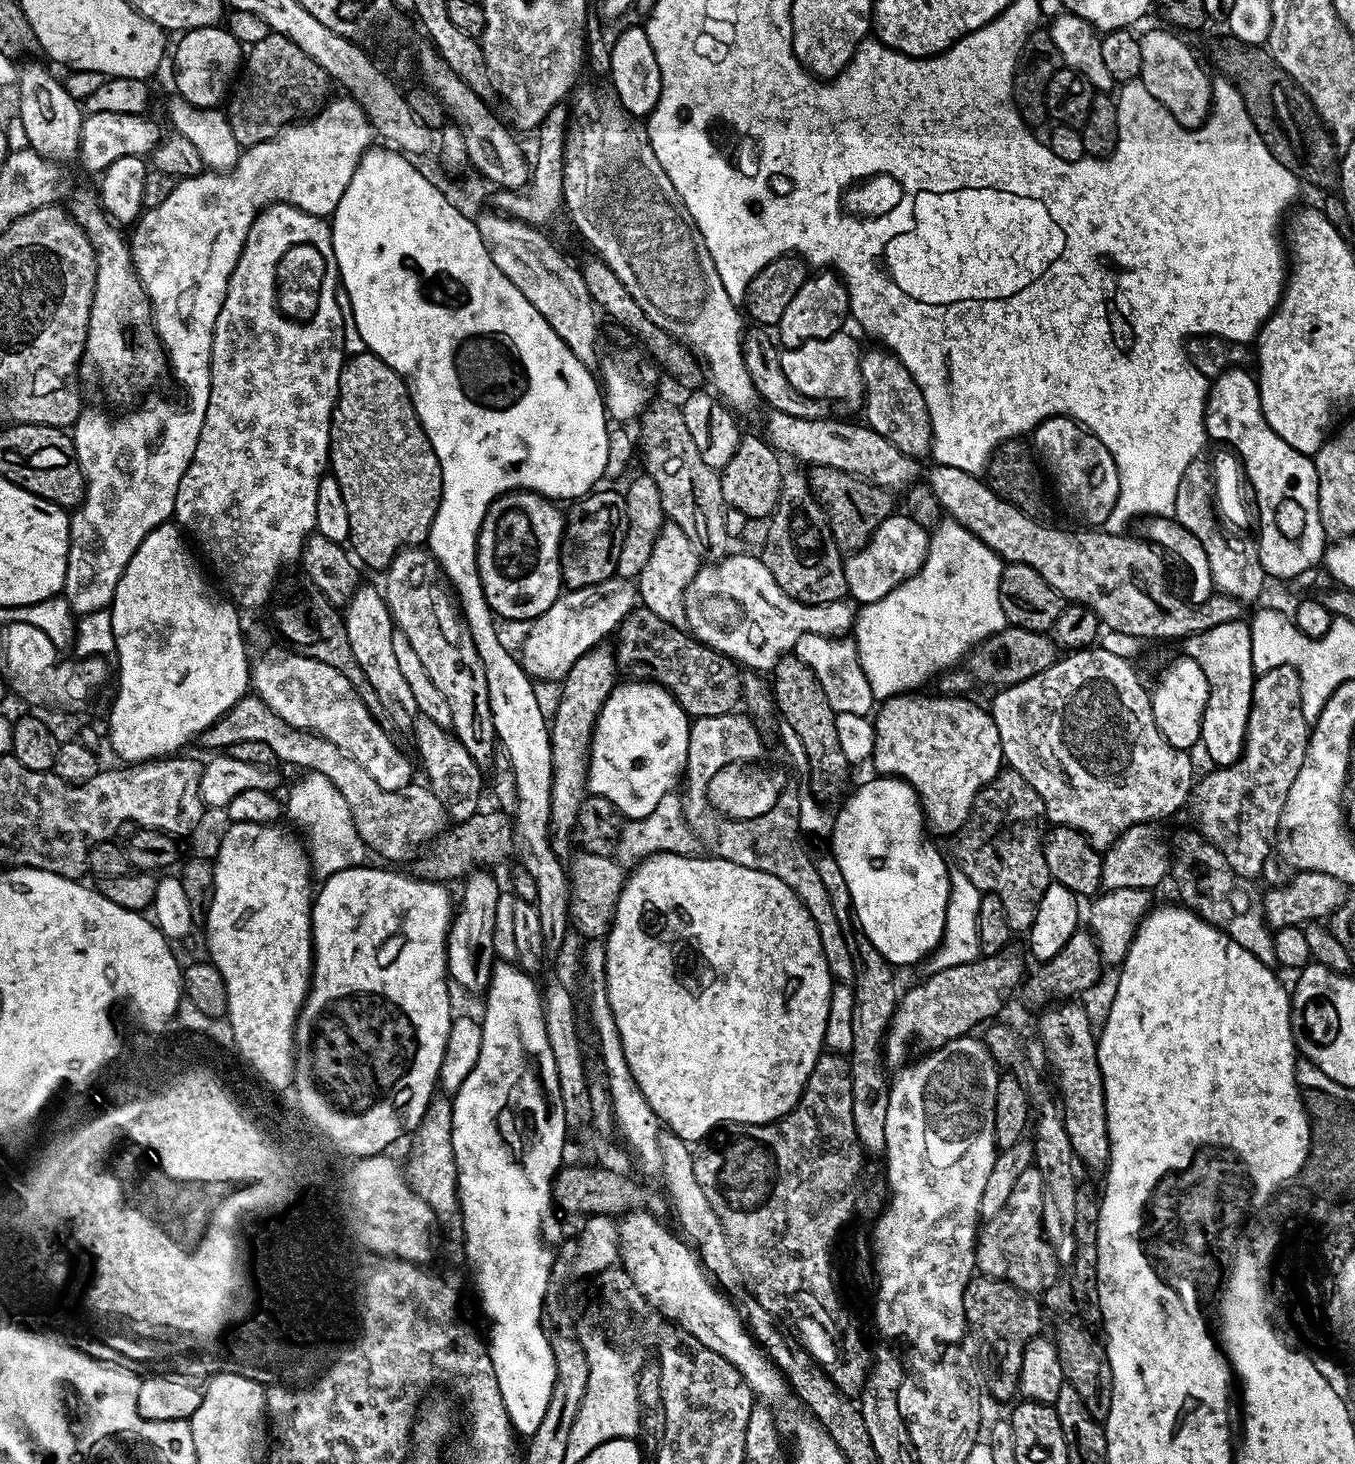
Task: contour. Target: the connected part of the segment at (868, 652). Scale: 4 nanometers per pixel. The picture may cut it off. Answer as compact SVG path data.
M951 518L941 519L931 529L928 553L919 572L906 582L894 586L886 598L865 604L854 616L854 639L862 674L870 684L872 699L876 702L892 696L911 693L930 676L959 665L968 653L983 640L998 634L1009 626L1006 614L1002 614L1002 602L998 598L998 582L1002 578L1005 561L990 550L970 530Z

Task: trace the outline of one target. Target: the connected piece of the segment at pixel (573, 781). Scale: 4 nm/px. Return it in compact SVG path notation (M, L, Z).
M601 642L586 654L582 654L582 658L574 662L574 666L570 666L559 685L560 698L549 729L552 762L551 808L557 820L577 819L588 797L588 757L591 753L593 726L602 705L617 683L615 651L607 643Z

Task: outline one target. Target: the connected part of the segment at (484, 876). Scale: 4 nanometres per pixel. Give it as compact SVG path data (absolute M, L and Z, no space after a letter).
M476 870L463 881L463 892L458 896L454 908L452 926L448 930L448 974L473 994L484 994L488 983L494 978L492 964L497 963L494 950L494 913L498 910L498 898L502 885L491 876L488 870Z

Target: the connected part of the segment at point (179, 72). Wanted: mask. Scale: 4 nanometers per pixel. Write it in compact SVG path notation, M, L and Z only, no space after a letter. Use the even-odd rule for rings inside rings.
M224 26L195 28L183 33L177 40L180 41L176 44L175 91L183 100L199 108L223 105L242 68L240 41Z

